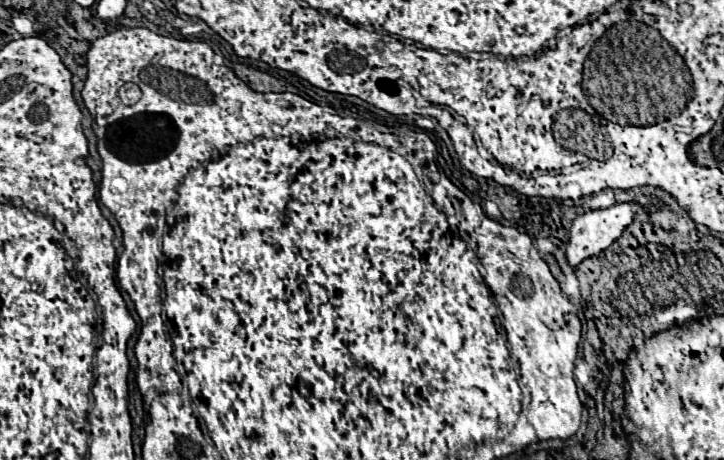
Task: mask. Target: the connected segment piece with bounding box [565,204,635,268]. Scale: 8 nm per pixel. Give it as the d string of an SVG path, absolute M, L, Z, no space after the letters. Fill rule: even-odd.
M615 204L605 210L591 210L579 214L573 220L567 244L567 264L577 268L583 260L599 256L615 240L619 240L625 228L633 222L633 208L629 204Z

